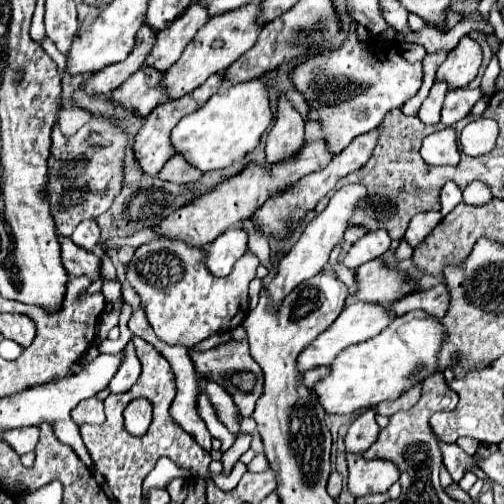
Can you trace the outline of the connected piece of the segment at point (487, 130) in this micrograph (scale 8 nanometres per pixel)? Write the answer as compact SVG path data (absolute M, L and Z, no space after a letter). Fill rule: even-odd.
M476 119L468 123L460 135L460 147L466 155L488 153L498 137L498 125L492 119Z

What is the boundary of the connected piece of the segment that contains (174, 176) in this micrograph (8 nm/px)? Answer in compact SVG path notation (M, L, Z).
M174 155L166 161L162 171L158 173L158 179L172 181L172 183L194 183L202 177L202 173L194 167L190 167L180 155Z

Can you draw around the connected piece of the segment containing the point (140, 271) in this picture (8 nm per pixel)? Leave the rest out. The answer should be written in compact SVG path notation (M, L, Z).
M154 239L148 245L142 245L134 253L134 257L128 265L126 279L140 295L152 329L168 345L184 345L190 349L218 331L232 331L248 315L248 283L256 277L258 257L250 251L244 253L244 257L240 257L240 261L236 261L236 265L228 277L212 277L204 265L204 257L206 257L204 249L192 249L182 241Z

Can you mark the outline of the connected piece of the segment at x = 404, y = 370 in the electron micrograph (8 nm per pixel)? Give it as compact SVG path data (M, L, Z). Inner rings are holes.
M424 311L396 317L380 335L344 349L336 361L332 361L330 373L316 381L312 393L330 415L348 415L396 399L406 389L422 383L428 375L438 371L436 353L440 351L442 341L444 327Z

